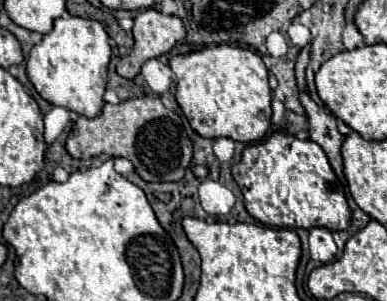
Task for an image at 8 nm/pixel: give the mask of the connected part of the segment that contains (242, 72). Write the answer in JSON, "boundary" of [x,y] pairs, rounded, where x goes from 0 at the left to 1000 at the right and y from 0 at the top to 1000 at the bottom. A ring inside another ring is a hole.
{"boundary":[[[543,153],[434,199],[455,252],[455,339],[501,439],[522,458],[599,458],[610,472],[667,472],[698,425],[698,286],[677,193],[636,159]]]}

